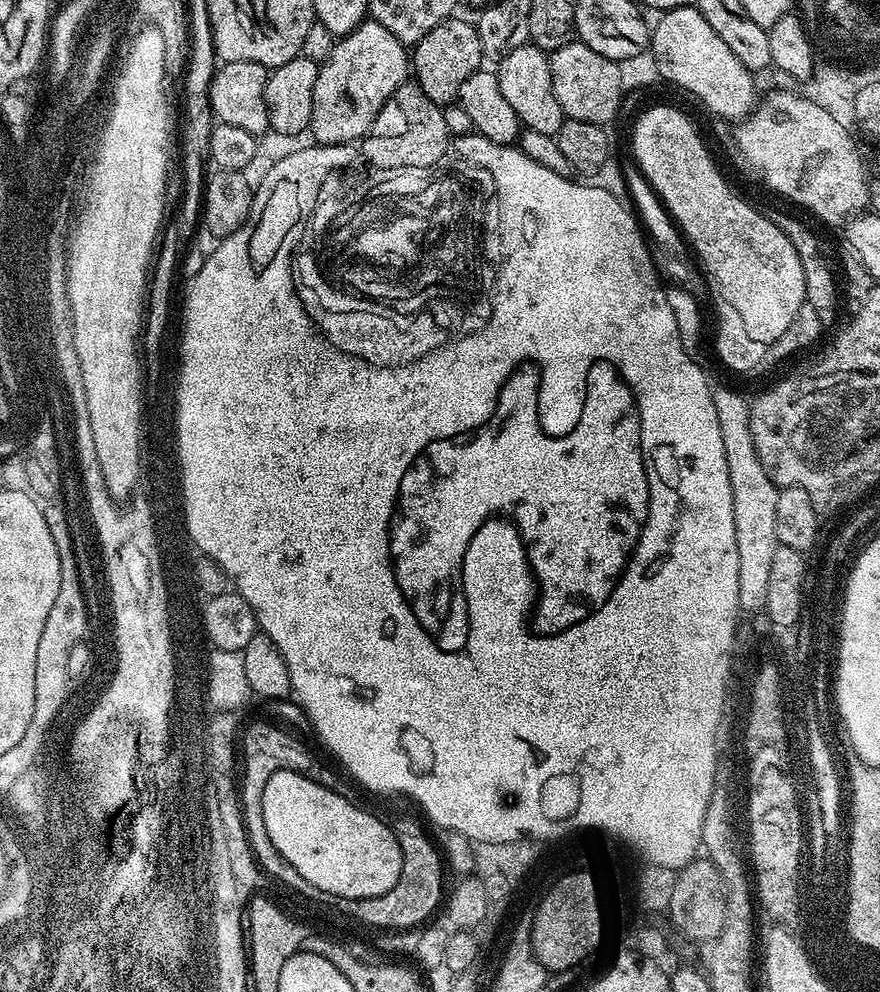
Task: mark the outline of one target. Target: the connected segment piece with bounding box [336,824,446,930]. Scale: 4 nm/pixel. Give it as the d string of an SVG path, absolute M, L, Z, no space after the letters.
M400 824L400 834L396 840L404 840L404 846L400 849L402 870L396 885L386 894L376 896L376 904L360 904L357 900L340 897L340 906L336 912L341 917L353 916L364 924L373 924L376 930L412 930L423 925L427 921L424 919L436 907L441 907L446 892L444 868L440 865L440 856L435 846L424 837L422 828L418 824Z

